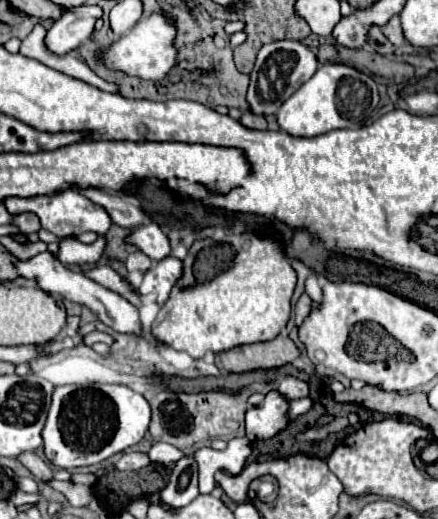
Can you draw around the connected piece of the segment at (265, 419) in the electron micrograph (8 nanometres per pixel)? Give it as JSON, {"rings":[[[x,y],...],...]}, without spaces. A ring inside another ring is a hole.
{"rings":[[[278,391],[266,393],[260,407],[252,407],[246,411],[246,417],[244,417],[246,437],[250,441],[258,441],[258,439],[270,439],[276,433],[284,431],[290,423],[288,409],[290,409],[290,401],[286,401],[282,393]]]}

